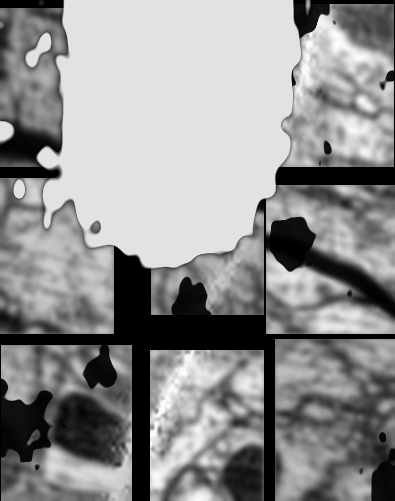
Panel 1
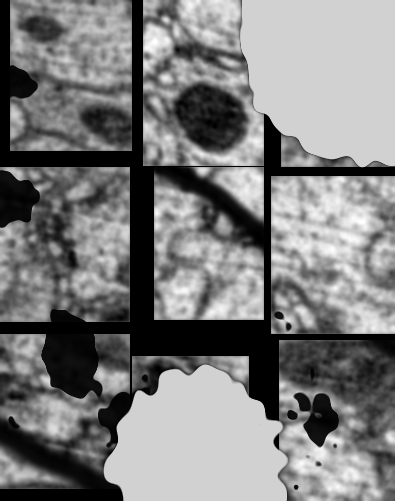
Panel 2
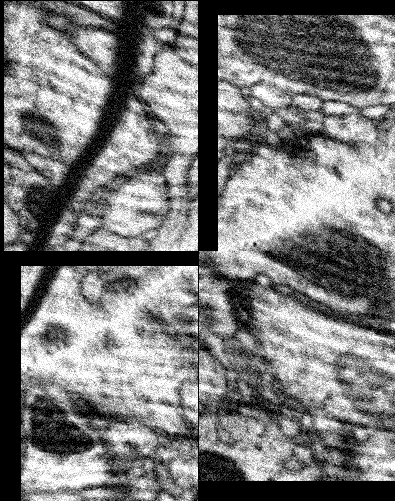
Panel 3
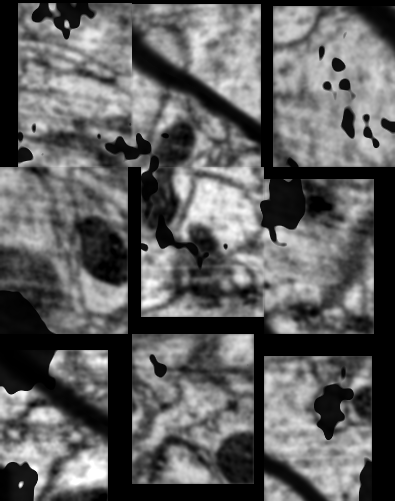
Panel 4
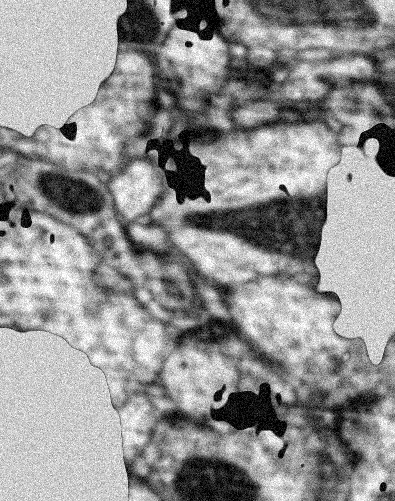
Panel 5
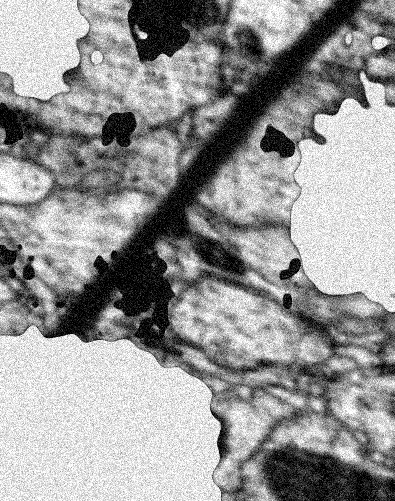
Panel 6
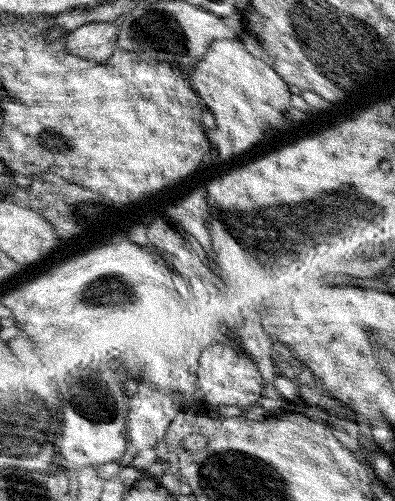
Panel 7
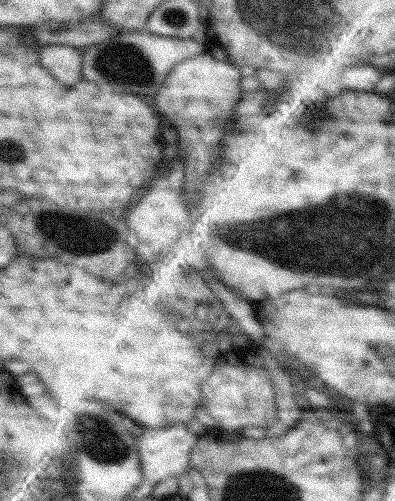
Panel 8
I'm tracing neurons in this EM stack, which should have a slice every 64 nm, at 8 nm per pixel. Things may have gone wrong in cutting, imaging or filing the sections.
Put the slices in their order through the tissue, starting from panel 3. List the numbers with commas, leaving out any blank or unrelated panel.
3, 7, 8, 5, 2, 1, 4, 6

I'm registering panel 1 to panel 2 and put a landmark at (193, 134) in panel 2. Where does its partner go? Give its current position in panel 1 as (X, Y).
(240, 500)

